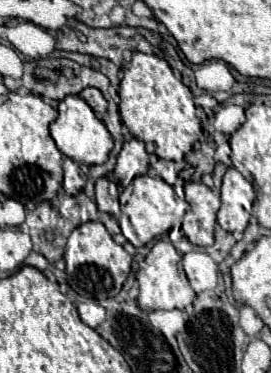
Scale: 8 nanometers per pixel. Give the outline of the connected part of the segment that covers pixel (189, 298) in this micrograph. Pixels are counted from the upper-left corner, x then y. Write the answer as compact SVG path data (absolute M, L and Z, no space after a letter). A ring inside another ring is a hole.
M157 241L153 245L149 255L145 257L143 267L137 271L137 283L139 283L137 303L147 313L157 309L185 309L195 299L195 291L191 289L181 265L181 255L169 241Z

